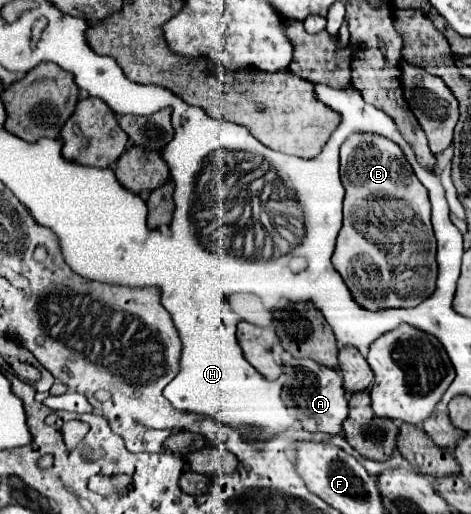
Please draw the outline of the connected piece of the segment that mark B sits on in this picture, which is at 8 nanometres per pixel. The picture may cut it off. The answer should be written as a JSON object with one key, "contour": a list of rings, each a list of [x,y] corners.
{"contour":[[[352,133],[340,147],[340,177],[346,189],[344,227],[338,233],[332,265],[344,279],[354,301],[370,311],[414,307],[436,289],[436,239],[430,223],[426,187],[414,175],[404,151],[376,133]]]}

